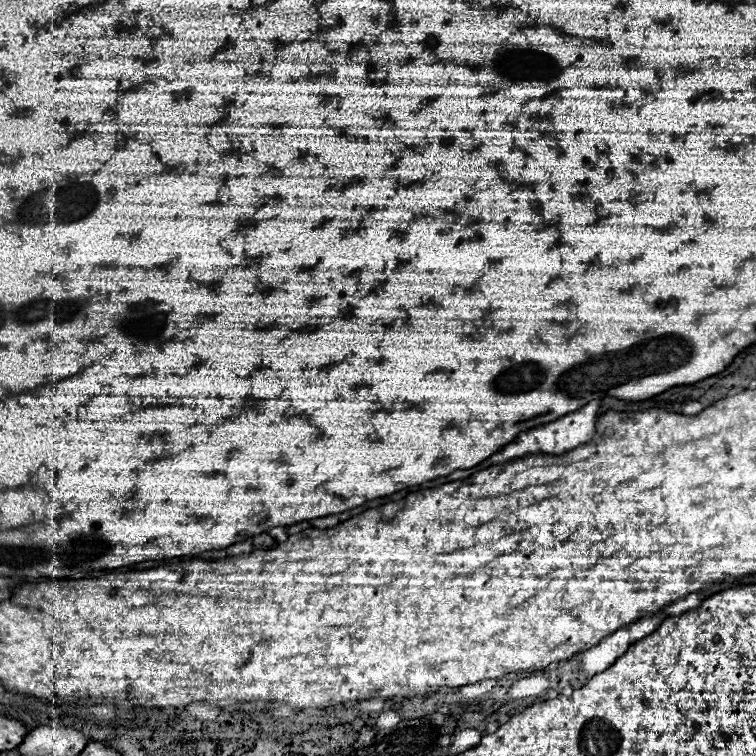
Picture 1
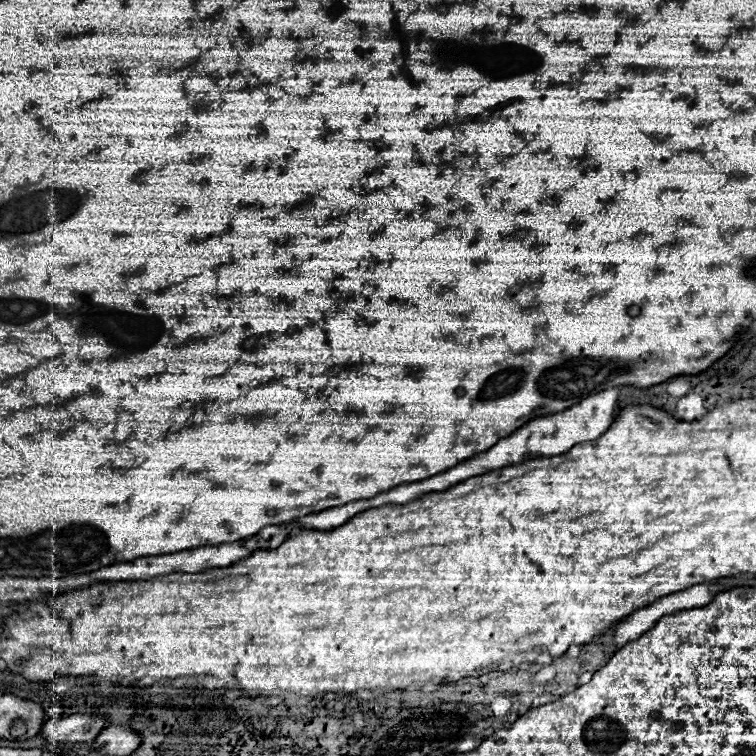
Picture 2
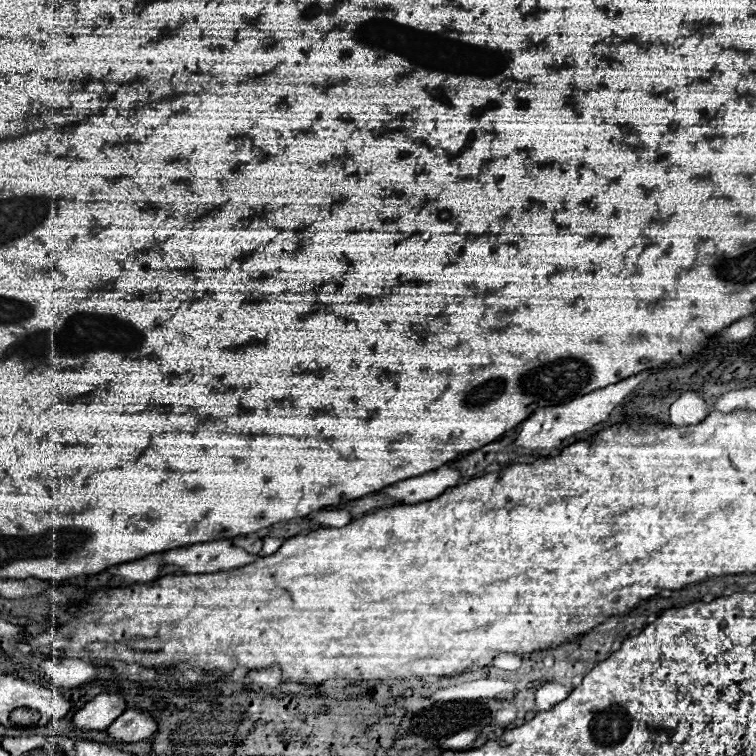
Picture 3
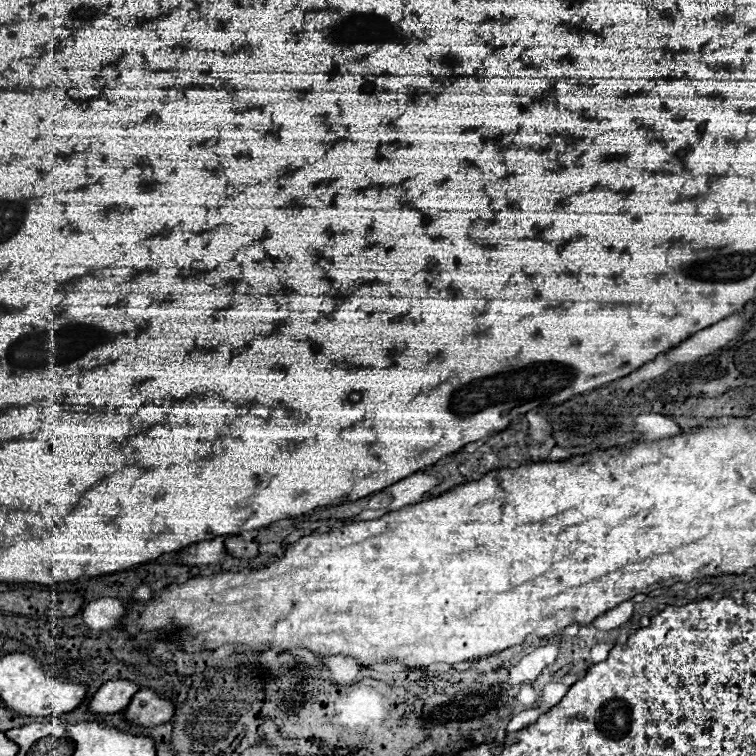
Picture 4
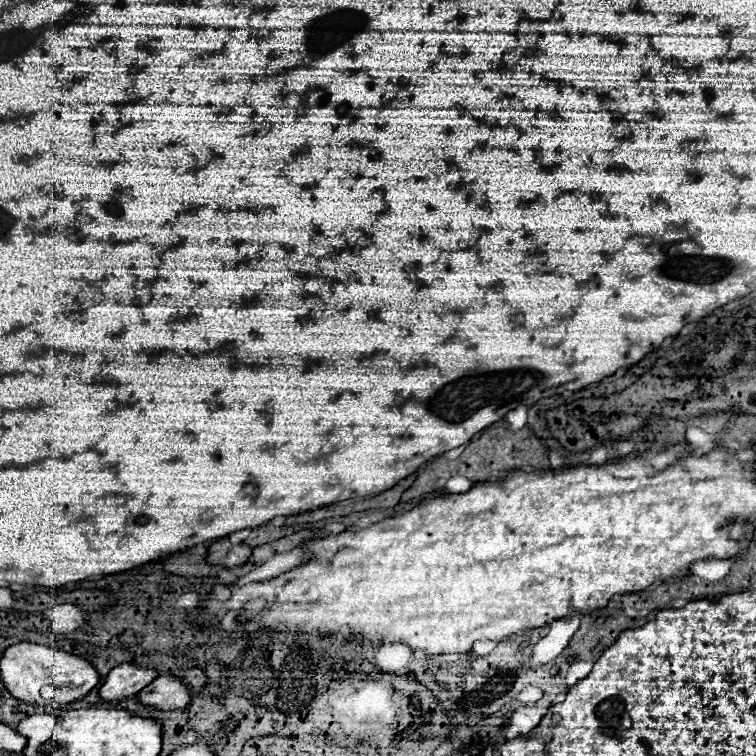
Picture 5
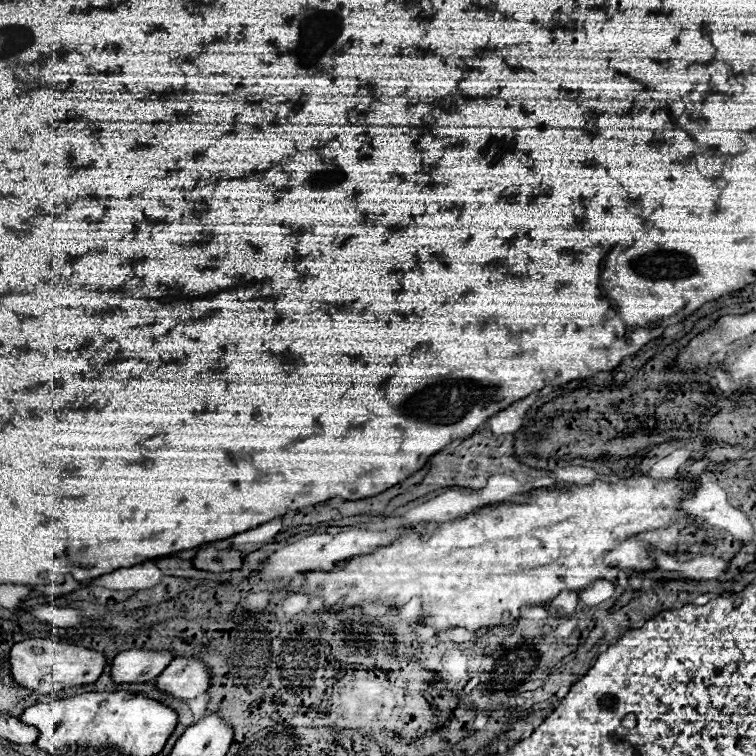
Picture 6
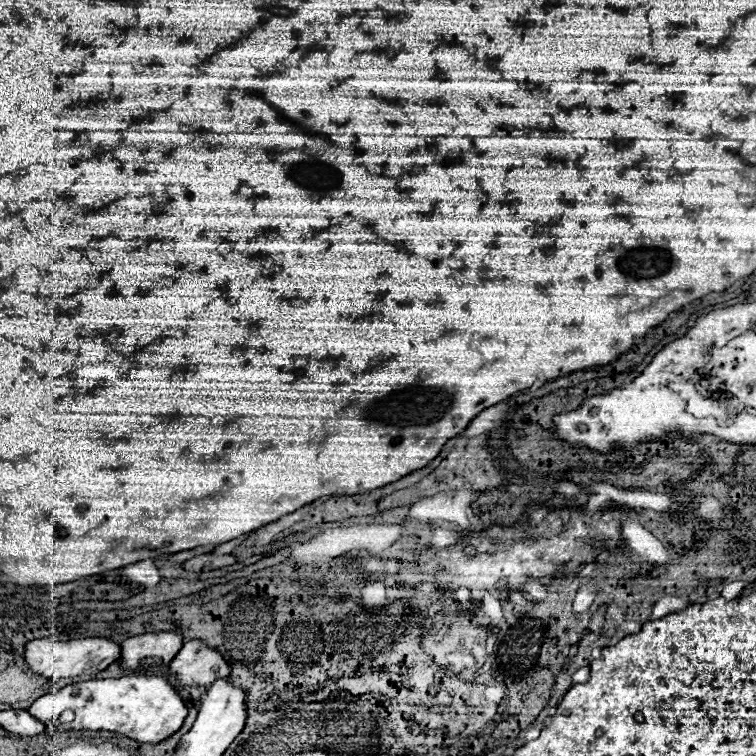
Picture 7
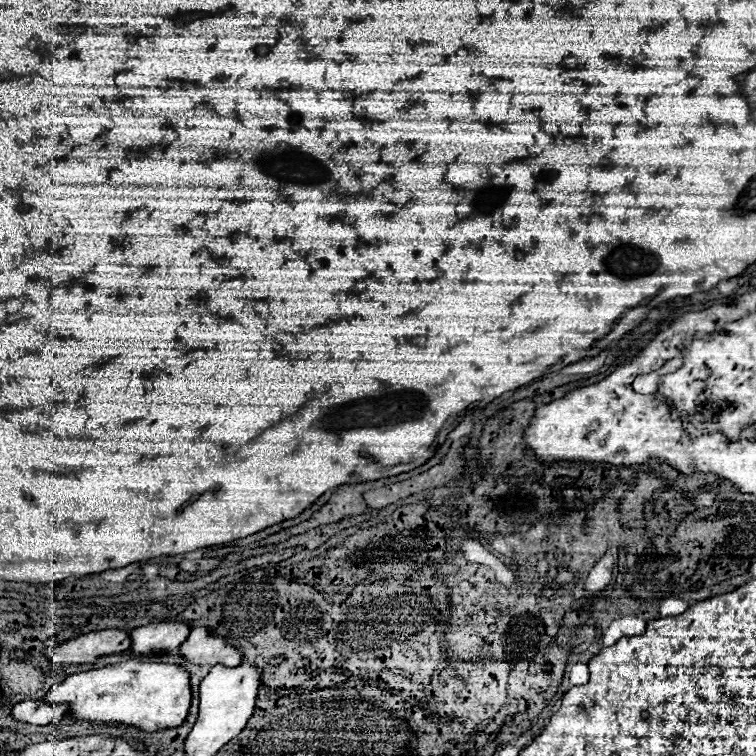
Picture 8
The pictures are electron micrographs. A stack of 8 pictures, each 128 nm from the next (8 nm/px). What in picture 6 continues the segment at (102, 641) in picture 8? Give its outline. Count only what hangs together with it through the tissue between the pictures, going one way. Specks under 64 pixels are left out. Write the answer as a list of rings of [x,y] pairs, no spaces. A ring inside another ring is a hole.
[[[32,638],[32,640],[24,640],[12,646],[10,664],[12,664],[12,676],[18,684],[30,690],[42,692],[42,694],[52,694],[62,688],[96,682],[106,666],[106,656],[98,650],[90,650],[84,646],[60,644],[60,642],[44,640],[44,638]]]

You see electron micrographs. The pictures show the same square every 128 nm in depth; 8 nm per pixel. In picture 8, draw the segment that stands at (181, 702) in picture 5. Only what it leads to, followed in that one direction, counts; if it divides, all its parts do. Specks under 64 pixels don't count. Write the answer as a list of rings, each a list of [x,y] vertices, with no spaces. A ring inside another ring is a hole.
[[[204,626],[190,630],[190,636],[182,642],[180,652],[190,664],[238,666],[242,660],[242,650],[232,646],[226,638],[210,634]]]

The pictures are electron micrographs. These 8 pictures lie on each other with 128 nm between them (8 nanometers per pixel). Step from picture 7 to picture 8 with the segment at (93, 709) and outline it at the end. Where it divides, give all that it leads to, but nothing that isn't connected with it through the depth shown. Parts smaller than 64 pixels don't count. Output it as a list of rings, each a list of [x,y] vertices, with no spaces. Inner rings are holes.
[[[132,658],[120,664],[72,674],[54,686],[46,700],[66,702],[70,706],[70,714],[78,720],[122,722],[138,726],[144,732],[154,732],[174,728],[184,722],[190,708],[190,672],[178,664]]]

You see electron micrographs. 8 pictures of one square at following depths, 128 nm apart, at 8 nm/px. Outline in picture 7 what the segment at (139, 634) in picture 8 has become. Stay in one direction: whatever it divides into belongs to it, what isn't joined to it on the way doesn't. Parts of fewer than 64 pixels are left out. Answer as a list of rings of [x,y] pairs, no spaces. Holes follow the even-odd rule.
[[[150,632],[132,636],[122,642],[120,664],[130,670],[138,670],[140,662],[148,656],[160,656],[162,662],[172,662],[172,658],[182,648],[182,636],[176,632]]]

